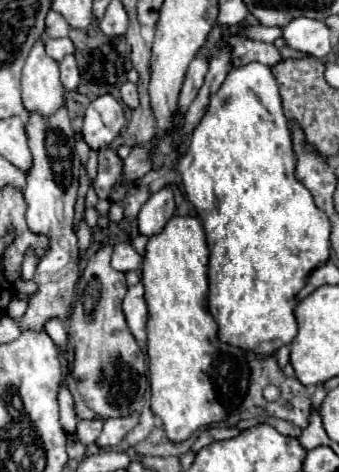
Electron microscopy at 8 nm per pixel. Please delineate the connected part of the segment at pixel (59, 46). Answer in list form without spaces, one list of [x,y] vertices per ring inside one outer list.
[[[46,38],[44,40],[44,46],[46,46],[46,54],[54,60],[62,60],[66,54],[74,54],[74,44],[70,38]]]

